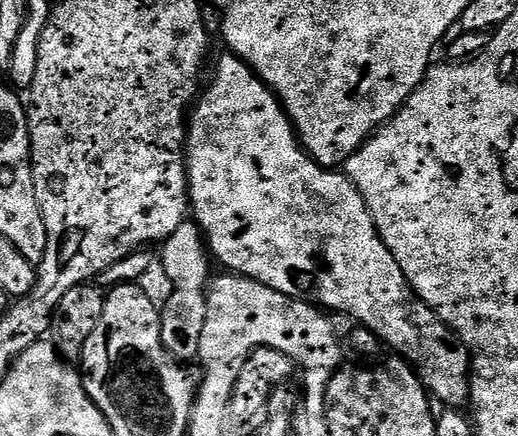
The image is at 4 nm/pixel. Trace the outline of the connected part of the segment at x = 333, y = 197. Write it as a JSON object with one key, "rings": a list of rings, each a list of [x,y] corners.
{"rings":[[[232,53],[225,56],[217,63],[213,71],[213,80],[209,88],[200,92],[195,106],[187,119],[187,170],[189,173],[189,206],[192,218],[201,233],[205,237],[208,250],[212,258],[222,263],[224,270],[229,273],[240,273],[246,279],[254,279],[262,287],[269,287],[272,291],[283,293],[292,299],[303,299],[314,305],[320,305],[330,312],[342,311],[349,313],[362,327],[366,327],[371,333],[377,335],[382,344],[385,343],[404,362],[408,363],[418,375],[421,376],[421,384],[429,392],[434,400],[437,399],[449,409],[461,409],[470,402],[469,380],[471,378],[471,351],[461,342],[460,337],[454,333],[436,313],[422,301],[418,295],[414,295],[403,269],[399,269],[399,261],[391,257],[391,249],[383,245],[379,233],[375,229],[375,221],[359,193],[359,189],[349,180],[349,176],[337,169],[330,169],[309,158],[309,152],[301,145],[297,138],[297,130],[293,127],[288,113],[281,106],[281,100],[269,86],[260,79],[253,70]]]}

